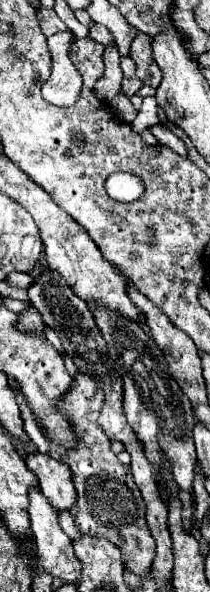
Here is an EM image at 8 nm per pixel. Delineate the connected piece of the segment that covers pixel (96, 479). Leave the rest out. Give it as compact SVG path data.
M77 373L73 379L75 387L71 387L71 395L67 395L63 403L59 403L59 411L63 411L71 427L75 427L75 435L79 435L79 447L65 449L59 447L59 443L51 443L51 439L47 439L49 455L69 465L73 473L77 501L75 507L71 509L71 515L81 533L93 537L107 537L125 555L123 557L125 567L129 567L135 575L145 575L155 557L155 541L145 521L143 497L137 485L133 483L131 469L123 465L115 453L111 453L111 441L97 423L103 405L103 391L95 385L95 381L89 375Z

